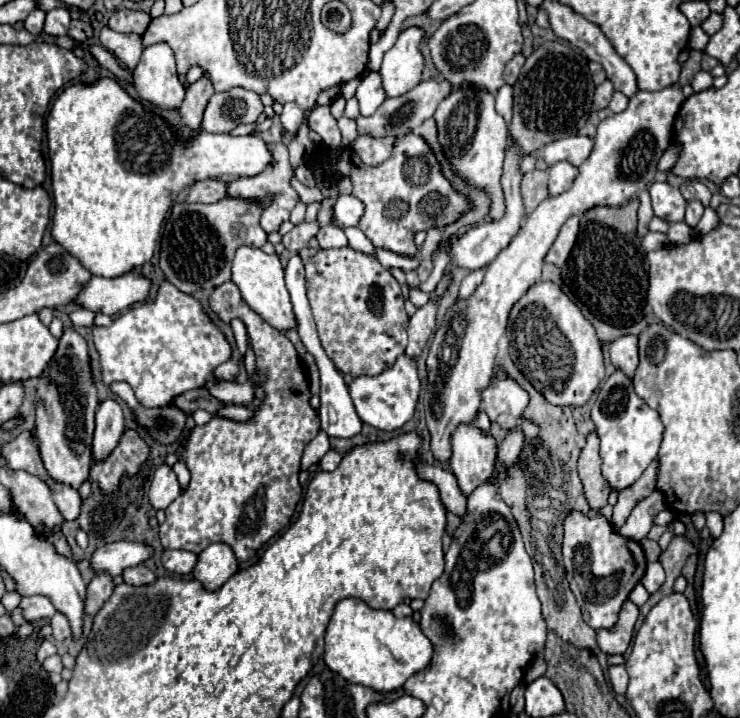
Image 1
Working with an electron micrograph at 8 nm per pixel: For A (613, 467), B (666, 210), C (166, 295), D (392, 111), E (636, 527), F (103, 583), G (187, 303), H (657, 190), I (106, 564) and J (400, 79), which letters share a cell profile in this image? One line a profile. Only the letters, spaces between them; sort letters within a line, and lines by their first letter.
A
B H
C G
D
E
F
I
J

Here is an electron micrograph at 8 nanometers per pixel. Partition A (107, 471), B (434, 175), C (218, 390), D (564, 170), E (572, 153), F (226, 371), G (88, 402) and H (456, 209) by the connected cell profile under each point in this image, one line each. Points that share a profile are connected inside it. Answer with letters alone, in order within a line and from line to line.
A
B H
C
D
E
F
G

